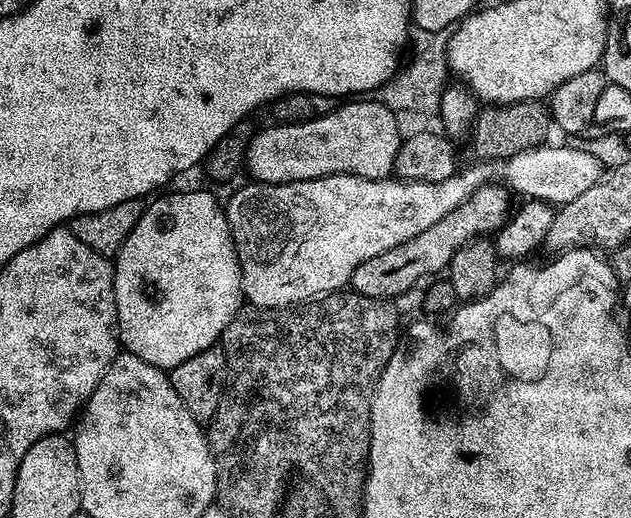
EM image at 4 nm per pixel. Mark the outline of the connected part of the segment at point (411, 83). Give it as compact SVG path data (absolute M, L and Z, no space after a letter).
M411 27L408 33L408 60L410 65L395 72L392 79L375 88L373 99L379 100L395 114L415 112L418 116L431 116L437 113L444 90L448 86L448 65L446 51L450 45L450 32L447 30L420 30Z

